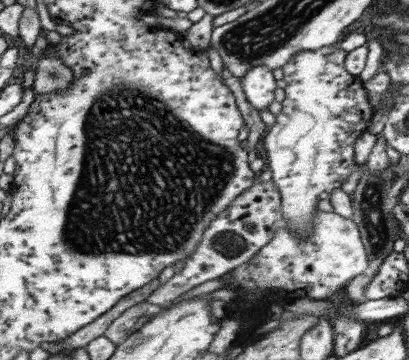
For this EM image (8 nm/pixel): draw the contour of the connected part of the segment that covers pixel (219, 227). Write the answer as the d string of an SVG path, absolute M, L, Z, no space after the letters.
M272 179L266 182L258 180L257 184L253 184L247 192L243 192L227 210L223 210L215 222L211 222L211 226L203 232L203 240L201 240L199 248L185 261L183 269L176 272L171 280L168 280L155 290L146 302L149 302L149 305L157 306L165 304L165 302L171 302L171 300L176 300L183 296L185 292L189 292L193 288L206 284L207 282L223 278L227 274L232 273L235 268L250 262L257 255L257 252L267 246L273 240L273 237L275 237L275 233L278 230L275 224L281 219L281 214L282 194L276 183Z

